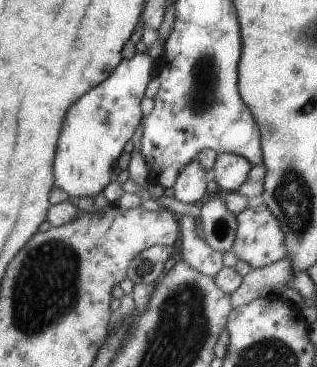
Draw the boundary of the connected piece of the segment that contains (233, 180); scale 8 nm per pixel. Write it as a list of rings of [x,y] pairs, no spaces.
[[[218,152],[209,178],[212,178],[224,191],[237,191],[238,187],[246,181],[250,167],[250,162],[240,155]]]

